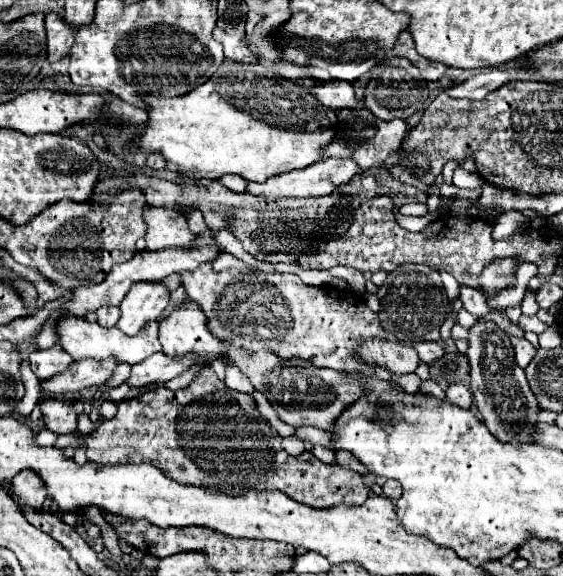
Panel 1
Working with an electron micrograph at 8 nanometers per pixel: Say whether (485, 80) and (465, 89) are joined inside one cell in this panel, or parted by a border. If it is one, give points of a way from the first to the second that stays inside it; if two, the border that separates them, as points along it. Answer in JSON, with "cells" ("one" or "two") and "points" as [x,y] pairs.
{"cells":"one","points":[[475,84]]}

